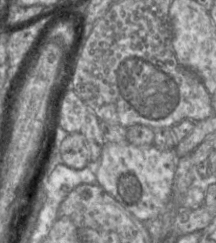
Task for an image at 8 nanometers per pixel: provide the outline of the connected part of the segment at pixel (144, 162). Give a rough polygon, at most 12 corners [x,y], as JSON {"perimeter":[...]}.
{"perimeter":[[105,142],[97,183],[140,221],[169,202],[179,157]]}

